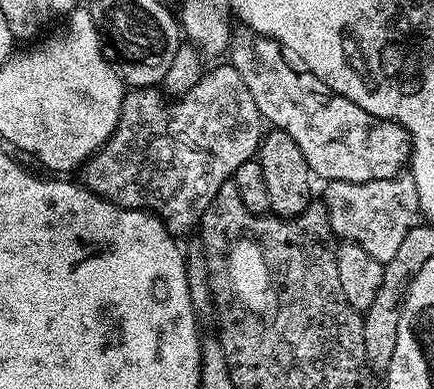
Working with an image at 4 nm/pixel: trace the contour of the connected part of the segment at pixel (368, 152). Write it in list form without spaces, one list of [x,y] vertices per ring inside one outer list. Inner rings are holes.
[[[247,36],[240,43],[237,41],[230,50],[230,65],[236,69],[238,76],[250,88],[250,96],[254,96],[254,104],[258,104],[258,112],[265,123],[275,129],[286,132],[298,148],[302,148],[302,156],[306,156],[306,164],[317,179],[324,178],[328,182],[369,182],[370,180],[386,180],[395,178],[400,170],[409,165],[412,156],[412,137],[396,122],[387,122],[375,118],[366,108],[358,108],[354,100],[346,100],[338,92],[334,92],[318,76],[303,68],[291,66],[289,55],[280,43],[273,38]]]

